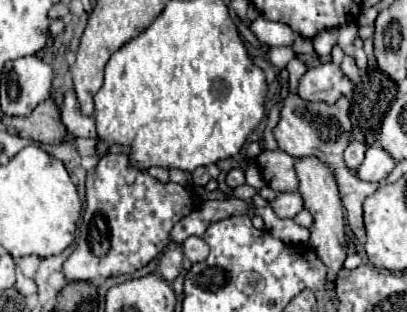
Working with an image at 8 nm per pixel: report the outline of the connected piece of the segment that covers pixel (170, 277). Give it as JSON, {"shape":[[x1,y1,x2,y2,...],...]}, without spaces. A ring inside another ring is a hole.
{"shape":[[173,245,173,249,165,249,163,255,161,255,161,261,159,261,159,273,165,281,175,281,177,275,181,273,181,265,183,265,183,249,181,245]]}

